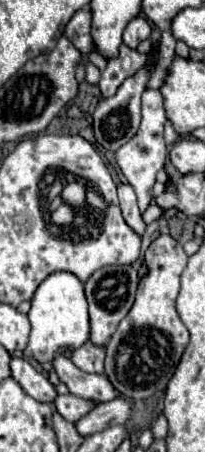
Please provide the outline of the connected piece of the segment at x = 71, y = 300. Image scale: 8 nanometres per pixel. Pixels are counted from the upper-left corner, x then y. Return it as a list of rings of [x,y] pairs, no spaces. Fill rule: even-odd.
[[[67,271],[51,273],[35,291],[31,299],[31,309],[27,313],[31,321],[31,337],[23,351],[25,357],[35,359],[45,371],[51,369],[51,363],[63,351],[81,347],[89,339],[89,315],[87,299],[83,293],[83,283]]]

